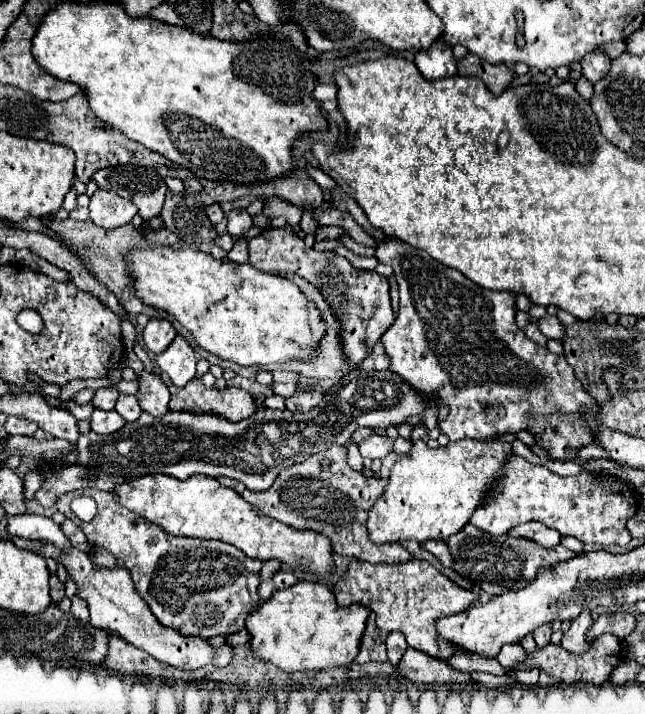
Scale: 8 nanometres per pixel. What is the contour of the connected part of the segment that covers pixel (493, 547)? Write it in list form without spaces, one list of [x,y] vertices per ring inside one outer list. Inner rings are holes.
[[[472,524],[462,528],[458,534],[446,538],[446,544],[450,546],[450,552],[454,558],[454,570],[492,596],[502,596],[508,590],[524,588],[536,578],[538,572],[552,570],[554,564],[576,556],[572,550],[566,550],[560,544],[556,548],[544,548],[532,540],[512,538],[508,534],[494,538],[480,532]]]

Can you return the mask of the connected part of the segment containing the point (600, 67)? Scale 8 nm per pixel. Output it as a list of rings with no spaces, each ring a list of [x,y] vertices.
[[[600,50],[588,52],[588,56],[584,56],[580,60],[580,64],[582,64],[582,76],[586,80],[590,80],[592,84],[602,80],[608,74],[608,70],[610,70],[610,58],[604,52],[600,52]]]

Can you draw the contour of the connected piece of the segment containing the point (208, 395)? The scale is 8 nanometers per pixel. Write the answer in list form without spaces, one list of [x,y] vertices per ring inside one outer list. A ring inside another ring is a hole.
[[[162,376],[162,380],[168,384],[172,400],[170,400],[170,410],[176,412],[194,412],[194,414],[218,414],[224,416],[226,420],[240,422],[256,412],[260,408],[246,390],[242,388],[206,388],[198,378],[190,380],[188,386],[176,388],[168,376]]]

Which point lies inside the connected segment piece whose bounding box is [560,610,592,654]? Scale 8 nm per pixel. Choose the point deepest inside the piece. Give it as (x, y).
(573, 640)

